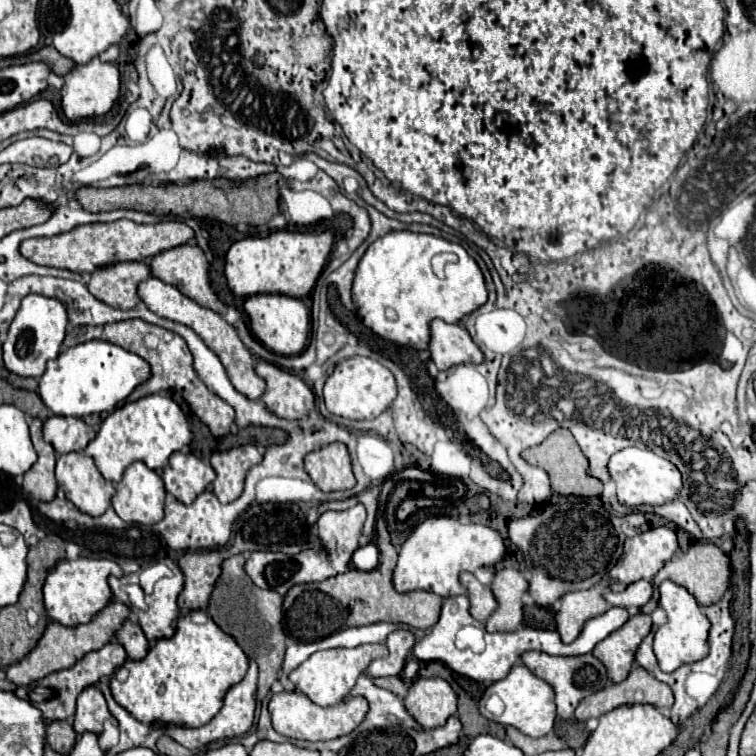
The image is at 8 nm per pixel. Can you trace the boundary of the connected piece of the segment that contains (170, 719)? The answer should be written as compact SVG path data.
M198 609L198 611L190 611L186 615L182 615L176 621L176 633L168 639L158 639L148 655L140 661L132 661L128 659L126 665L128 669L128 677L124 681L118 681L116 677L110 679L110 691L114 695L114 701L124 707L134 719L152 725L154 721L164 721L166 725L180 725L180 727L202 727L204 723L208 723L222 707L222 699L224 693L236 685L242 675L248 669L248 657L244 655L244 651L240 649L240 645L236 643L234 637L226 635L212 619L206 611Z

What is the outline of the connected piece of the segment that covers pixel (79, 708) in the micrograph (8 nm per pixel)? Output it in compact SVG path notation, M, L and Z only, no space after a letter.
M86 687L76 701L76 713L74 713L74 721L72 727L78 735L92 731L92 733L102 733L104 721L110 719L112 715L108 713L104 695L96 689L96 687Z

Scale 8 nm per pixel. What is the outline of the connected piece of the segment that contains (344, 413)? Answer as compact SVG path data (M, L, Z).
M356 355L340 361L324 385L326 409L346 419L376 419L382 411L390 407L394 399L396 399L394 375L384 365L368 357Z

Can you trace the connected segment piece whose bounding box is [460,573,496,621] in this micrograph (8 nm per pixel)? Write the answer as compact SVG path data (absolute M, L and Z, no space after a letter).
M462 573L460 583L468 591L470 615L474 615L474 619L478 619L478 621L486 621L490 617L490 613L496 609L496 599L494 599L490 587L478 583L478 579L472 573Z

